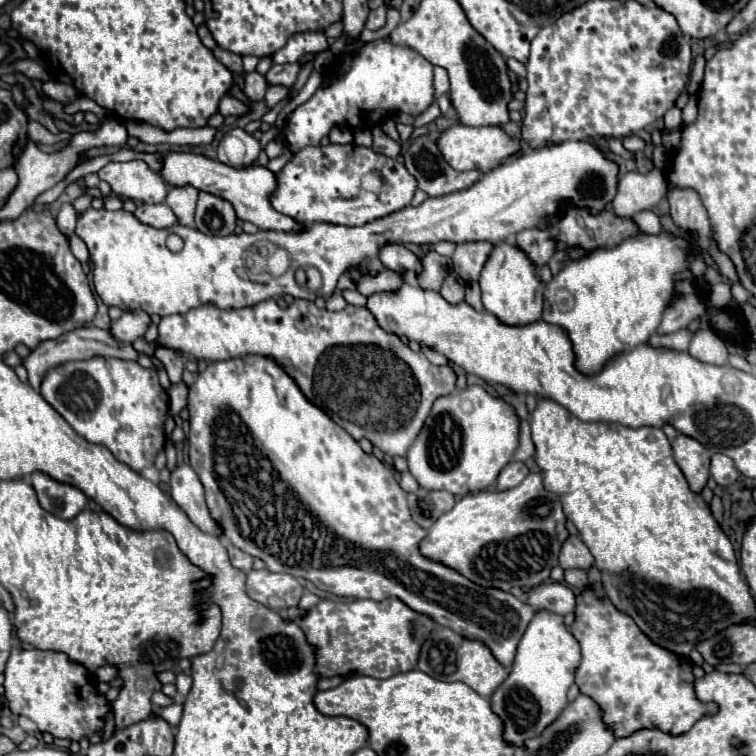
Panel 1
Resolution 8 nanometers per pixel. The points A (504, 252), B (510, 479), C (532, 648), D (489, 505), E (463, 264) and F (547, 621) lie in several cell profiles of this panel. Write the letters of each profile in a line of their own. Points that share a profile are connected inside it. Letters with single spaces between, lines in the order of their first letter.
A
B
C F
D
E

